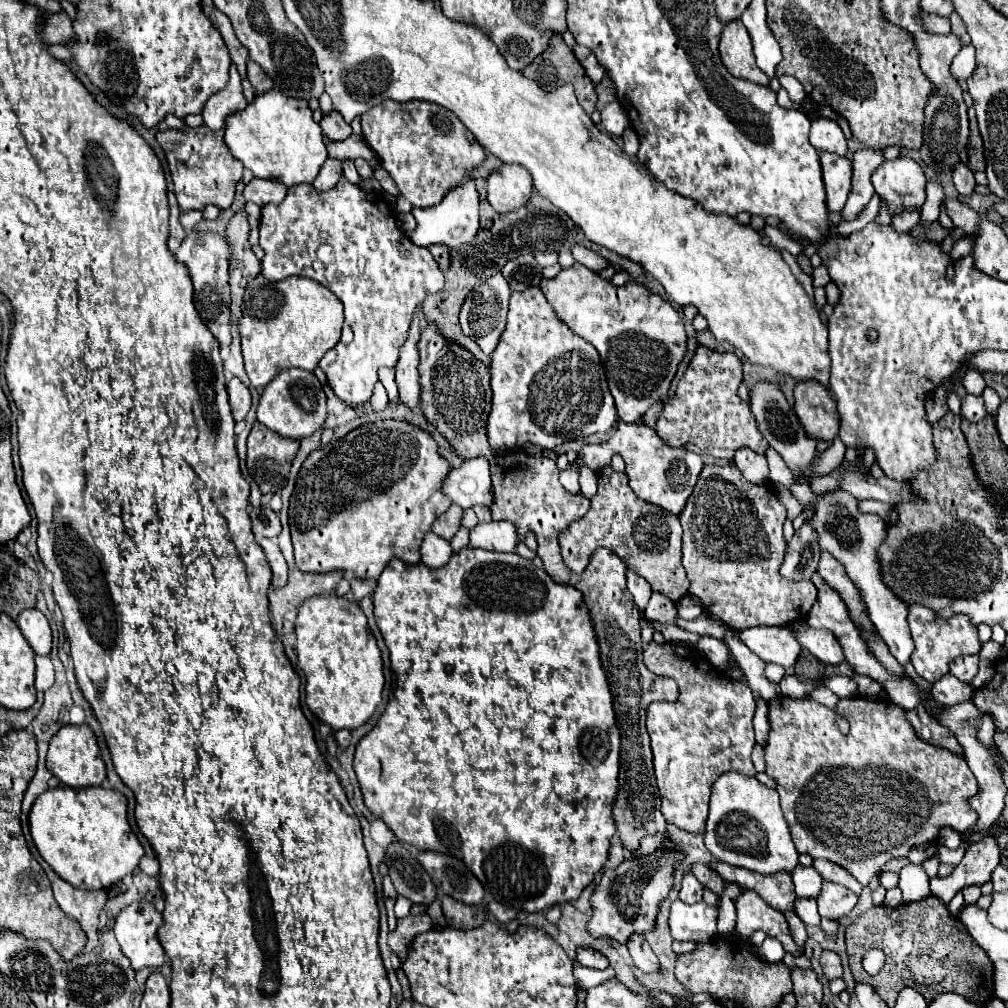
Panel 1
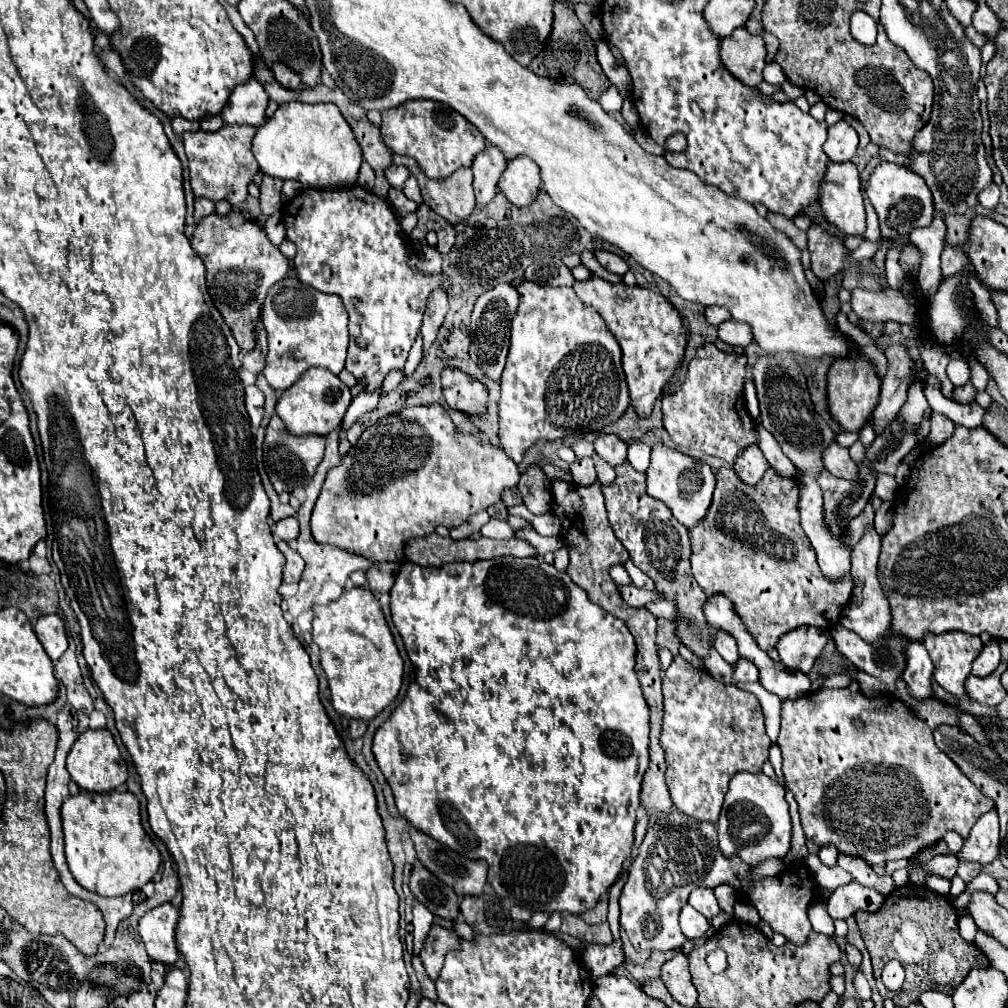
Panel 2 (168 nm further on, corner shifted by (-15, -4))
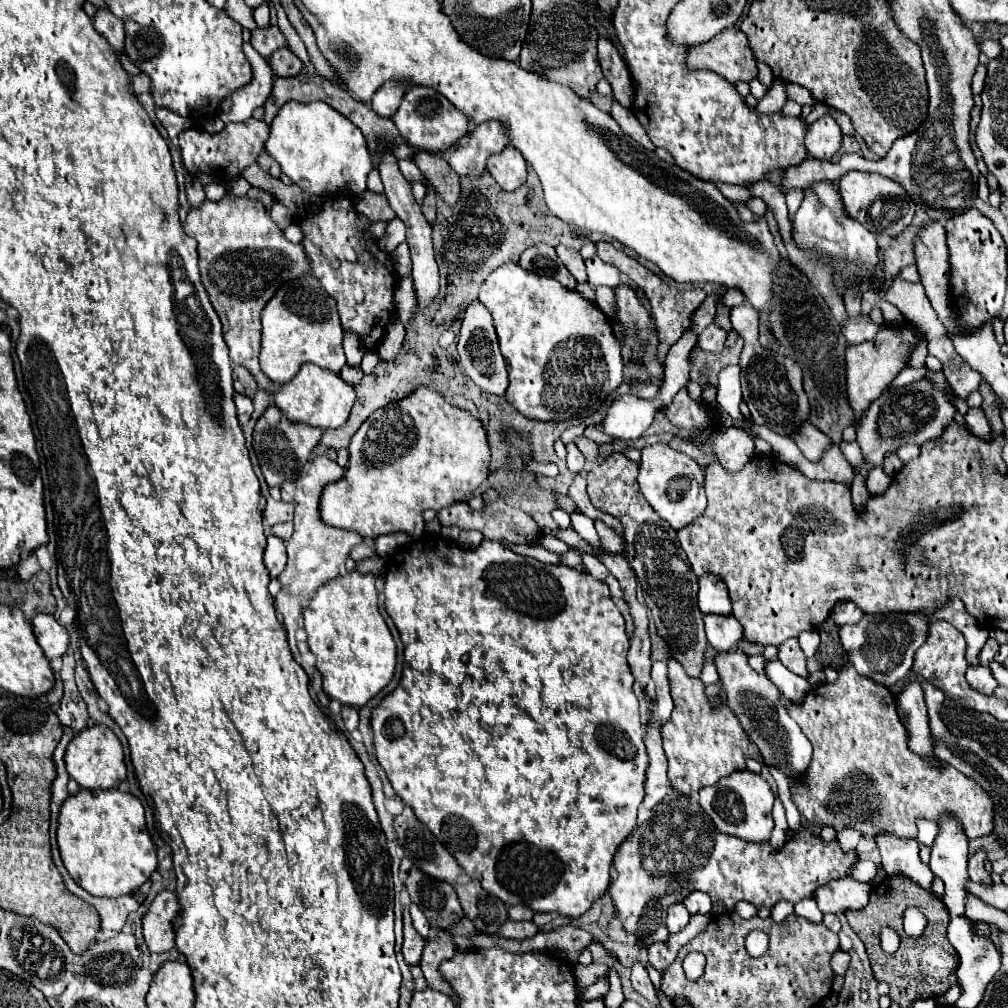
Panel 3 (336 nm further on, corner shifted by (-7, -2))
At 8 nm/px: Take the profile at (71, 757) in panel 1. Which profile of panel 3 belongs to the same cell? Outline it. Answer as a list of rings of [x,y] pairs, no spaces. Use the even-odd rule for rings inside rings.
[[[89,726],[83,728],[67,746],[65,752],[65,766],[69,776],[87,790],[97,788],[113,788],[117,782],[125,780],[125,762],[123,762],[123,748],[119,738],[107,726]]]

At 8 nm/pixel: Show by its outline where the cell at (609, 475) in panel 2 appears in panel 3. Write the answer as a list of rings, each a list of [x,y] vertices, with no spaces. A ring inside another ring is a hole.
[[[581,436],[581,438],[577,438],[577,442],[575,442],[575,444],[579,446],[579,450],[583,452],[583,456],[585,456],[585,460],[587,460],[587,462],[595,462],[595,460],[597,460],[599,446],[597,446],[595,442],[591,442],[589,438]]]

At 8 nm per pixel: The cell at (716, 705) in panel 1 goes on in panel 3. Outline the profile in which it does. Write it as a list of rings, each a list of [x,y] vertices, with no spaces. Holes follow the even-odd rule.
[[[673,656],[667,660],[667,666],[675,708],[671,718],[661,726],[661,740],[669,762],[667,778],[671,788],[685,796],[693,796],[699,794],[703,786],[711,786],[735,770],[747,770],[749,758],[763,762],[763,758],[759,758],[759,748],[747,738],[747,732],[739,726],[735,714],[731,714],[729,706],[725,706],[723,696],[719,708],[711,706],[705,694],[705,684],[699,678],[687,676]]]

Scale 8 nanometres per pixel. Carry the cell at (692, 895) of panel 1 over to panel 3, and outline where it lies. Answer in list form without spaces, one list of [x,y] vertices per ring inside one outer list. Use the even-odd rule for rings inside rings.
[[[693,892],[693,894],[689,894],[689,896],[683,900],[683,904],[687,906],[689,914],[709,914],[709,910],[711,910],[711,906],[713,906],[711,898],[709,898],[707,894],[703,894],[703,892]]]

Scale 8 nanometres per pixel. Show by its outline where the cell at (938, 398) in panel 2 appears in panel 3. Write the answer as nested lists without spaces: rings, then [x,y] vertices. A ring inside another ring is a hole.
[[[969,408],[969,412],[965,414],[965,422],[967,422],[967,428],[981,438],[987,438],[991,434],[991,428],[981,408]]]

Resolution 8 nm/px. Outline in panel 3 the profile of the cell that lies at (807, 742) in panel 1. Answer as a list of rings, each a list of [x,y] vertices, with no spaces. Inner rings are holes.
[[[851,662],[843,666],[837,682],[821,684],[809,690],[803,702],[795,704],[783,698],[787,714],[801,726],[803,734],[813,744],[813,758],[803,778],[789,778],[791,800],[813,826],[857,828],[865,838],[875,838],[875,832],[895,834],[899,838],[917,838],[917,818],[939,822],[941,816],[953,816],[963,826],[969,840],[987,836],[993,830],[993,800],[981,786],[963,776],[949,764],[933,766],[927,758],[919,758],[907,746],[907,726],[899,720],[895,696],[889,688],[859,676]]]

